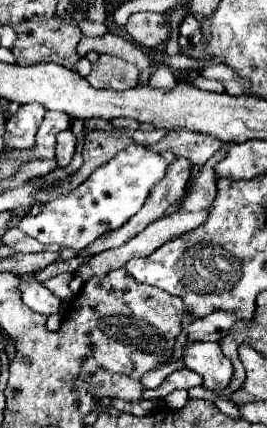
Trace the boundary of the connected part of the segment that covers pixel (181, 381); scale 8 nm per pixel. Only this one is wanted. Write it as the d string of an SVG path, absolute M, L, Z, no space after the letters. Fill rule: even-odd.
M182 369L182 371L174 371L172 375L168 375L160 387L146 389L146 393L142 397L144 399L154 399L154 397L162 399L176 389L192 389L192 387L198 387L198 385L202 385L202 377L196 371Z

